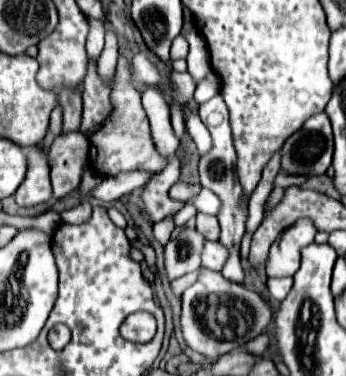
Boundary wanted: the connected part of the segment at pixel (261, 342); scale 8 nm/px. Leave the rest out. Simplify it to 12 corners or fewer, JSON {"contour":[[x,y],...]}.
{"contour":[[261,334],[251,340],[247,346],[253,354],[263,354],[269,344],[271,336]]}

